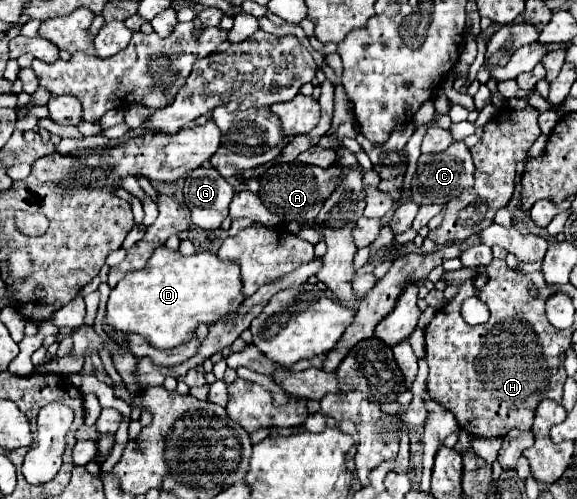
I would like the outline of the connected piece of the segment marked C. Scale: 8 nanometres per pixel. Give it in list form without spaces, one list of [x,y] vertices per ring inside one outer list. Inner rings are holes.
[[[455,141],[453,145],[447,147],[447,151],[441,153],[429,153],[421,155],[417,161],[417,171],[411,181],[411,191],[413,191],[413,201],[417,205],[425,203],[447,203],[449,199],[457,197],[463,189],[473,185],[473,161],[467,145],[463,141]]]

